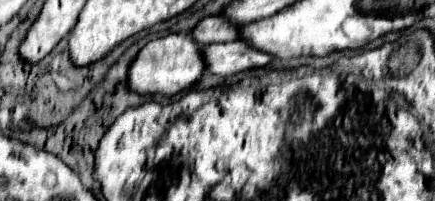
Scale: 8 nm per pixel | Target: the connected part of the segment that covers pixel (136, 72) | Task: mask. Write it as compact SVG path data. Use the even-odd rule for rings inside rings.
M170 33L166 37L158 37L148 41L134 61L128 67L126 85L130 91L138 95L148 93L160 93L160 95L176 95L178 91L190 87L196 83L202 75L204 61L202 61L202 49L196 41L192 41L186 33Z

